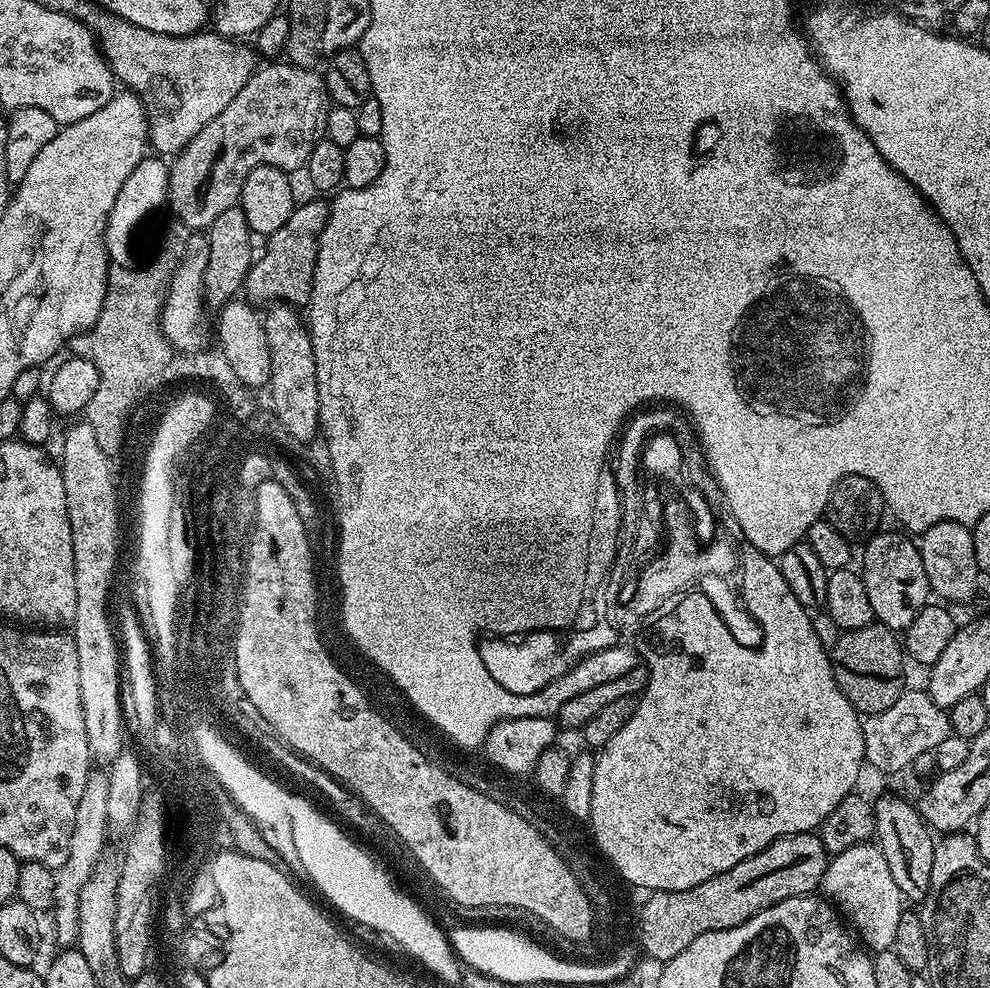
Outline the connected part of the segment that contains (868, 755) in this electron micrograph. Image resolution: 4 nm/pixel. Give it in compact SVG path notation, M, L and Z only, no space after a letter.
M927 691L900 693L898 702L890 710L882 710L862 720L864 758L880 772L900 772L908 768L919 756L935 753L938 742L942 742L952 731L945 709L928 697Z

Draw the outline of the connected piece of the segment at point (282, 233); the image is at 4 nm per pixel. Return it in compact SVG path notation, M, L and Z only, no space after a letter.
M308 200L305 204L297 203L286 226L267 237L264 253L257 255L252 262L252 269L244 279L243 295L257 305L271 306L277 302L289 306L307 305L312 297L314 266L318 258L318 246L322 230L328 221L329 205L320 200Z

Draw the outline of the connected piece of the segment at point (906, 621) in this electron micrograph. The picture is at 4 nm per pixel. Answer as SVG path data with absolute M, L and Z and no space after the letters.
M877 531L876 535L863 545L865 548L862 575L866 595L870 597L873 617L900 634L910 626L910 622L914 622L914 618L918 618L925 604L929 603L930 589L917 541L907 535L904 537L896 532L884 531Z

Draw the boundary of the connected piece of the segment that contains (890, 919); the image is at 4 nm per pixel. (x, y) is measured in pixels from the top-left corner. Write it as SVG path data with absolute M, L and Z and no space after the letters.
M869 842L835 853L828 861L822 892L838 909L839 915L851 925L865 949L873 953L891 949L894 933L898 930L898 922L906 910L906 904L879 846Z

